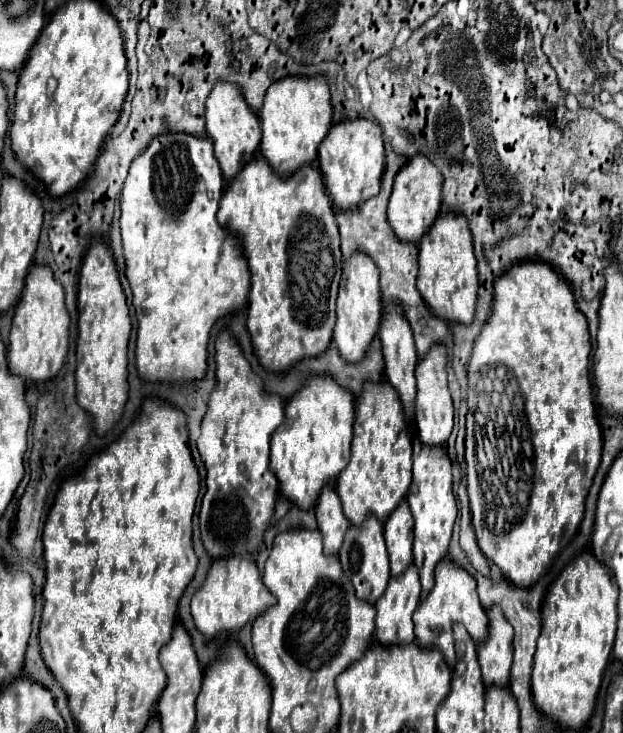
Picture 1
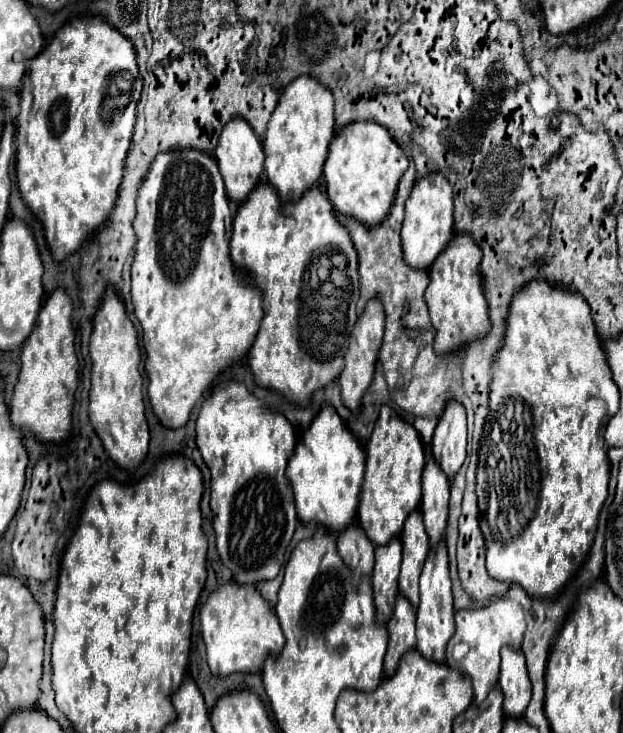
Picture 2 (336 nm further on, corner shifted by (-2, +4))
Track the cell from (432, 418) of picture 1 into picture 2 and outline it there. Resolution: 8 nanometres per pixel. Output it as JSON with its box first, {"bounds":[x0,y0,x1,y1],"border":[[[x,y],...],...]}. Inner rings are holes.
{"bounds":[431,401,467,479],"border":[[[449,401],[431,443],[433,459],[441,471],[453,479],[467,457],[467,415],[459,401]]]}

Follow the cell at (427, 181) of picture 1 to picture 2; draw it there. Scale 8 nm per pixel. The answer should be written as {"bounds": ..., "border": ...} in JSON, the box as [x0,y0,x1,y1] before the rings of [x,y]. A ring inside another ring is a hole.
{"bounds":[401,175,453,269],"border":[[[429,175],[415,183],[407,203],[405,203],[405,219],[401,227],[401,245],[405,261],[413,267],[429,269],[433,259],[447,247],[449,239],[453,239],[453,189],[443,175]]]}

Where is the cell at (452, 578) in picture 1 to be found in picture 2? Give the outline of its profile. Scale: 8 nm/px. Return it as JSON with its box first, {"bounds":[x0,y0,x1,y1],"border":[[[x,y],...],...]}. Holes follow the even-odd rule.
{"bounds":[447,597,525,703],"border":[[[505,597],[481,609],[461,609],[455,613],[455,627],[457,631],[447,645],[447,665],[453,667],[453,671],[461,671],[463,675],[471,677],[475,689],[475,703],[483,703],[485,695],[489,695],[489,691],[499,681],[499,651],[503,647],[521,649],[525,633],[523,607],[517,601]],[[459,645],[465,645],[465,653],[461,655],[455,653]]]}

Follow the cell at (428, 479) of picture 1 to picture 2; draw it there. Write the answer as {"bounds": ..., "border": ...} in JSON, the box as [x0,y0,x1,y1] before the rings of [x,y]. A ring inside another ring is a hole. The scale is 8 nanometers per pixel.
{"bounds":[417,545,453,663],"border":[[[439,545],[437,551],[429,551],[421,573],[421,603],[417,611],[417,651],[435,663],[445,663],[445,647],[453,637],[453,593],[451,593],[451,577],[449,577],[449,559],[447,547]]]}

